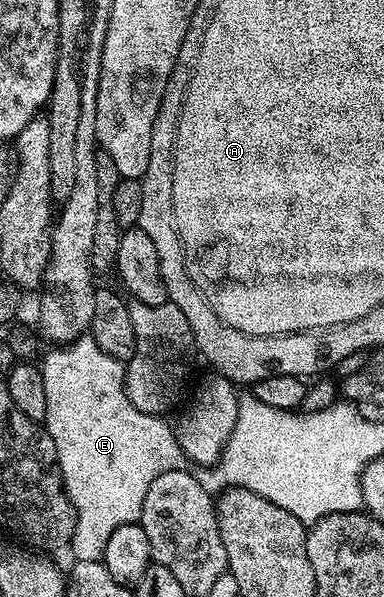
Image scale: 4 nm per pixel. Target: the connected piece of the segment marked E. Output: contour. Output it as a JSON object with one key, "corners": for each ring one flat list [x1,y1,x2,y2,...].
{"corners":[[82,335,70,344,50,350,51,353,40,361,44,392,48,395,44,431,52,443,56,443,62,481,76,511,76,531,68,549,79,561,101,561,104,547,108,547,108,539,112,539,112,531,116,531,116,527,135,524,141,518,144,495,148,495,152,479,164,475,164,471,183,468,182,449,171,422,169,425,161,416,132,407,126,394,123,362,112,359,112,355,104,355,90,336]]}

